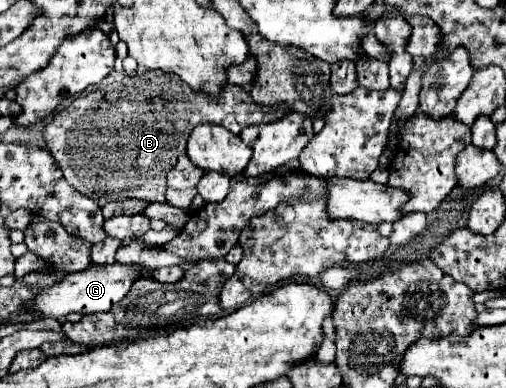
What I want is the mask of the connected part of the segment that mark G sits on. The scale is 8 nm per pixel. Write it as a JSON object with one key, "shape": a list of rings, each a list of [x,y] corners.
{"shape":[[[110,263],[110,265],[90,265],[82,273],[68,273],[62,283],[52,285],[50,289],[44,289],[34,301],[28,301],[26,307],[32,311],[40,311],[42,317],[58,319],[62,315],[68,315],[72,311],[88,315],[98,311],[108,311],[114,303],[118,303],[132,287],[136,279],[140,279],[140,265],[122,265],[122,263]]]}

